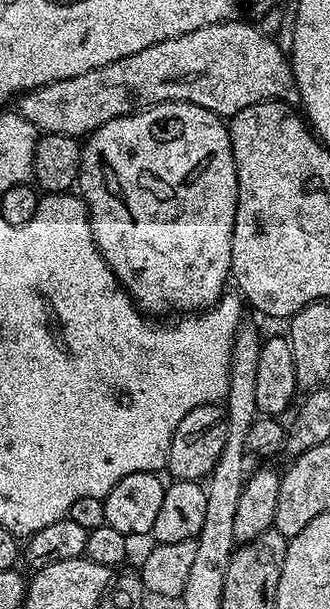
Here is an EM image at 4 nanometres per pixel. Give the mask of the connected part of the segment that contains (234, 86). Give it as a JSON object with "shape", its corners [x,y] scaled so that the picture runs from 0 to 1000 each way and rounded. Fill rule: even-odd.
{"shape":[[[730,31],[600,44],[600,51],[503,64],[467,77],[442,77],[442,84],[406,84],[406,90],[382,90],[382,97],[261,117],[261,123],[224,123],[224,130],[188,130],[97,146],[58,161],[55,184],[103,202],[124,220],[161,218],[255,228],[297,209],[333,202],[333,195],[388,192],[430,179],[452,179],[458,172],[488,172],[506,166],[573,166],[600,176],[624,176],[624,182],[658,186],[664,192],[700,195],[721,182],[733,182],[733,176],[797,166],[858,166],[888,176],[906,174],[909,151],[897,148],[897,125],[885,120],[876,89],[852,84],[833,59]]]}

